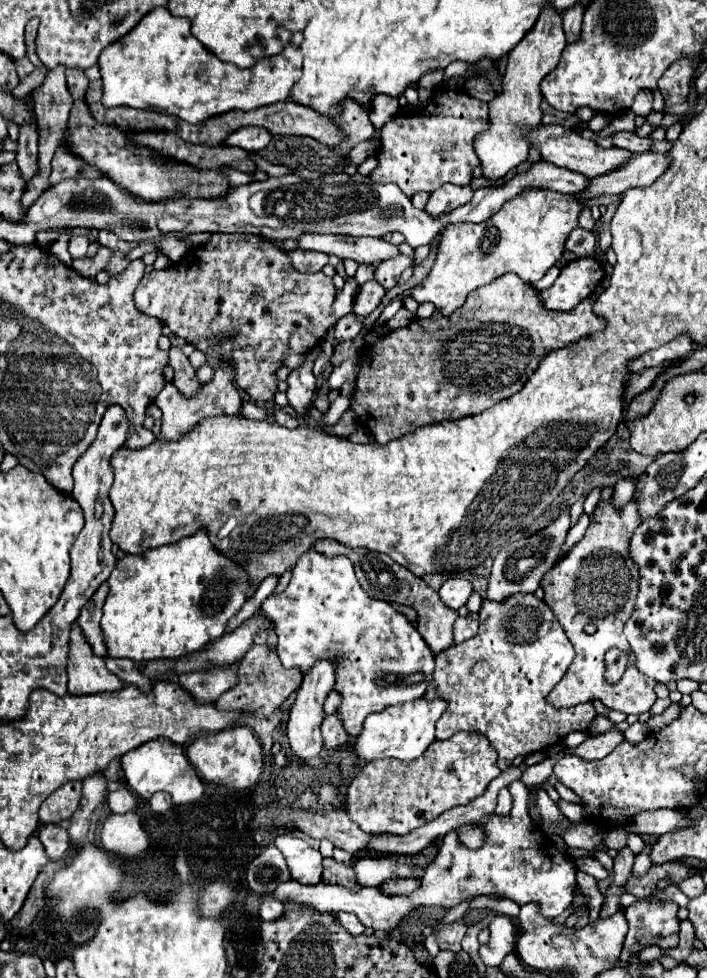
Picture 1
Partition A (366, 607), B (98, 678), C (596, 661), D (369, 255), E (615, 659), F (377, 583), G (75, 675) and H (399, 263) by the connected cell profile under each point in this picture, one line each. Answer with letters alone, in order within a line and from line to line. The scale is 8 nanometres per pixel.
A
B G
C
D
E
F
H

